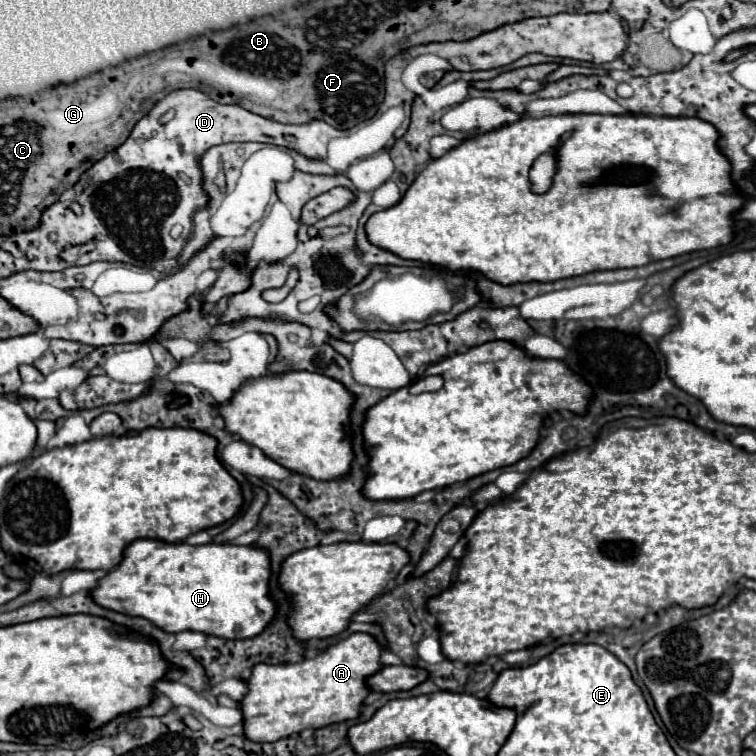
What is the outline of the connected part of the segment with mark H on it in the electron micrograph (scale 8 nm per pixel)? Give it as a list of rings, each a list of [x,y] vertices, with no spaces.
[[[133,540],[125,546],[123,558],[117,568],[103,576],[97,586],[91,590],[95,604],[107,610],[115,610],[129,616],[141,616],[153,622],[165,632],[183,632],[193,630],[207,636],[221,638],[249,638],[265,630],[265,624],[273,620],[275,606],[267,596],[269,580],[269,556],[257,552],[249,546],[231,546],[231,544],[203,544],[191,546],[187,542],[169,544],[161,540]]]

